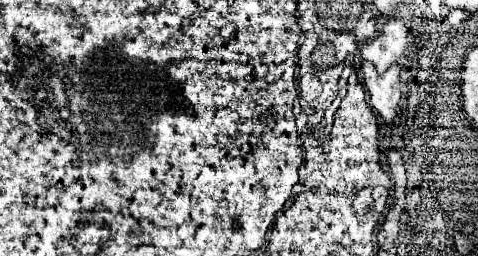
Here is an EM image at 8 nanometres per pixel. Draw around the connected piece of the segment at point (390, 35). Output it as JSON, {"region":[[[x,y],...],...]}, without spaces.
{"region":[[[389,19],[381,35],[363,45],[361,57],[373,65],[393,65],[397,63],[407,45],[407,27],[401,19]]]}

